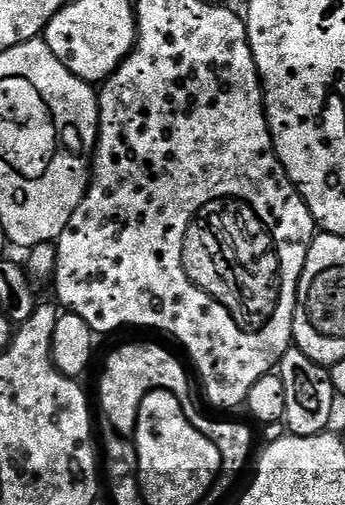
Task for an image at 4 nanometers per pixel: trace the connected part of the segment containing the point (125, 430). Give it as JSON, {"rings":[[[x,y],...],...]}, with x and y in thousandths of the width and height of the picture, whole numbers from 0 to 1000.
{"rings":[[[357,685],[310,709],[299,725],[299,743],[287,749],[287,804],[310,826],[310,836],[336,859],[380,863],[391,857],[391,834],[403,822],[403,802],[435,772],[487,772],[530,796],[536,824],[557,834],[574,830],[577,804],[554,782],[554,764],[542,758],[542,733],[467,685]]]}

